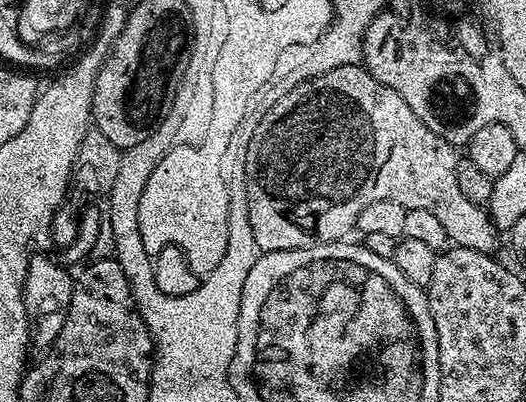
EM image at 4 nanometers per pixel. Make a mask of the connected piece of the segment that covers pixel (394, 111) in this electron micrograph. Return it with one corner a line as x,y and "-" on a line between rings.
357,63
346,67
334,67
334,71
326,71
317,77
311,77
309,81
298,83
270,111
261,113
260,120
256,122
256,129
248,139
248,147
242,154
242,164
244,166
244,190
248,192
248,218
250,219
250,231
254,231
254,243
260,248
261,254
273,253
274,251
290,251
291,249
305,249
315,245
329,245
331,241
342,241
349,236
348,232
356,229
358,215
362,215
362,210
370,207
370,203
378,203
381,199
394,199
394,203
402,203
404,209
421,209
430,211
433,215
438,215
438,220
442,227
446,227
446,235
453,246
462,249
473,249
479,253
495,254
496,236
498,230
488,210
483,205
470,203
466,195
458,187
458,171
456,163
458,160
457,150
446,139
434,135
414,111
394,91
394,87
386,87
386,83
378,83
374,75
370,75
363,64

